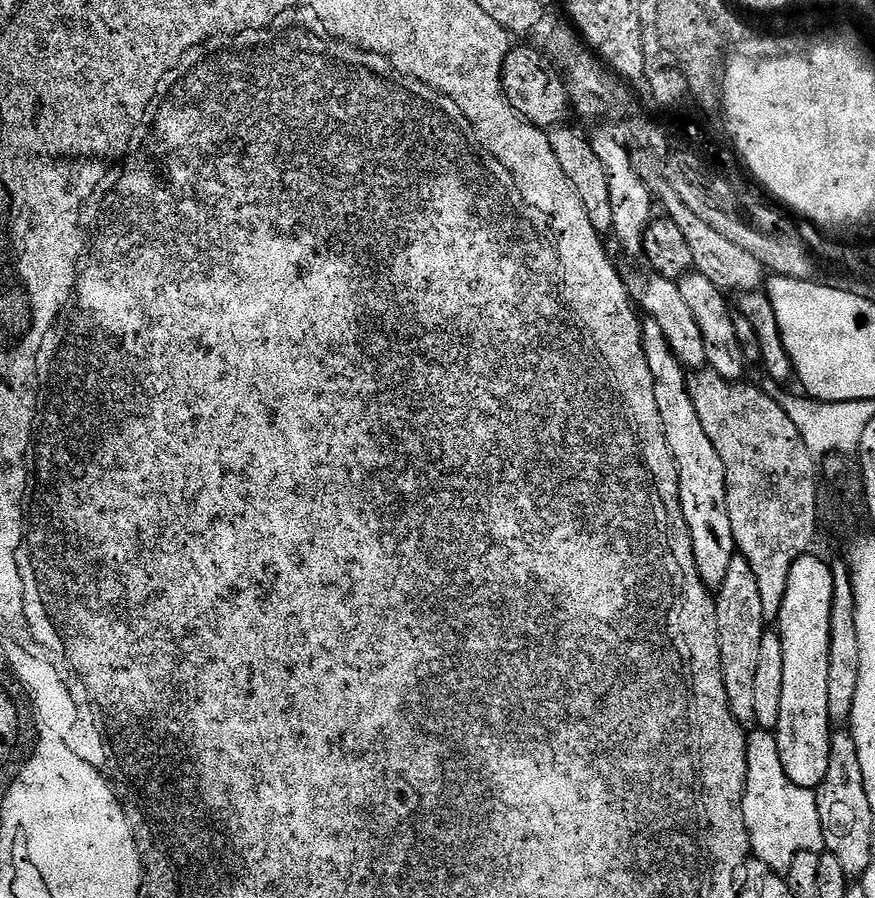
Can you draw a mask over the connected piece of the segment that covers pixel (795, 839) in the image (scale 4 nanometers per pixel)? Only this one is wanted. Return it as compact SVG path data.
M752 730L748 732L748 749L746 750L746 790L742 798L742 814L746 818L746 830L752 847L751 855L757 860L766 862L772 872L785 874L791 863L803 851L823 853L825 851L822 838L822 822L818 818L818 802L813 789L794 786L790 778L786 778L786 770L782 770L782 758L778 750L775 735L768 730Z

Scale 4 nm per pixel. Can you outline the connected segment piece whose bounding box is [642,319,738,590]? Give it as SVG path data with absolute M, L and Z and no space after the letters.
M645 319L643 326L642 346L646 350L646 362L650 366L650 374L654 374L654 398L658 402L658 414L662 414L662 430L666 434L666 442L670 446L678 470L678 494L682 506L682 518L686 518L686 526L690 530L690 542L694 546L694 566L698 566L698 574L709 590L719 590L726 582L730 562L738 554L734 542L734 530L730 527L730 509L726 506L726 466L722 466L722 458L718 458L718 450L714 450L714 442L710 442L710 438L706 438L706 430L702 430L702 421L698 419L698 410L694 408L692 395L688 389L690 380L686 375L686 369L678 362L674 350L670 350L670 342L666 342L666 334L662 334L658 322L653 320Z

